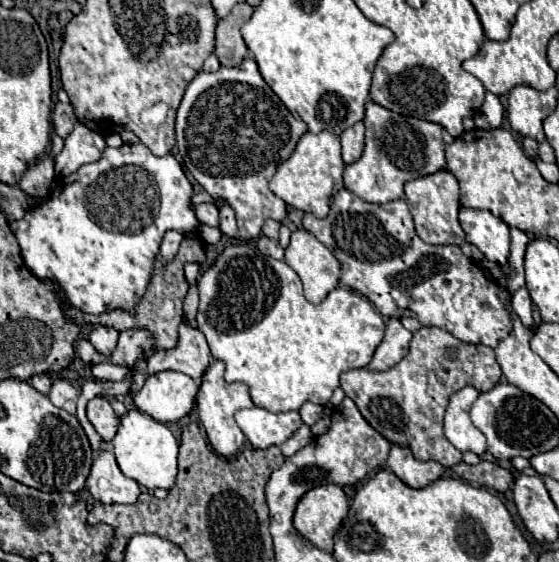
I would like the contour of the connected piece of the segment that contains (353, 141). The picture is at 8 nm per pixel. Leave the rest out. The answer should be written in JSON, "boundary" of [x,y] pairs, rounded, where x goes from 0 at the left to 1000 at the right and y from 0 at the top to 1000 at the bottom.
{"boundary":[[[635,219],[631,226],[621,226],[614,237],[610,237],[610,258],[614,258],[614,286],[621,294],[635,290],[646,272],[649,272],[649,240],[653,237],[653,226],[649,219]]]}

